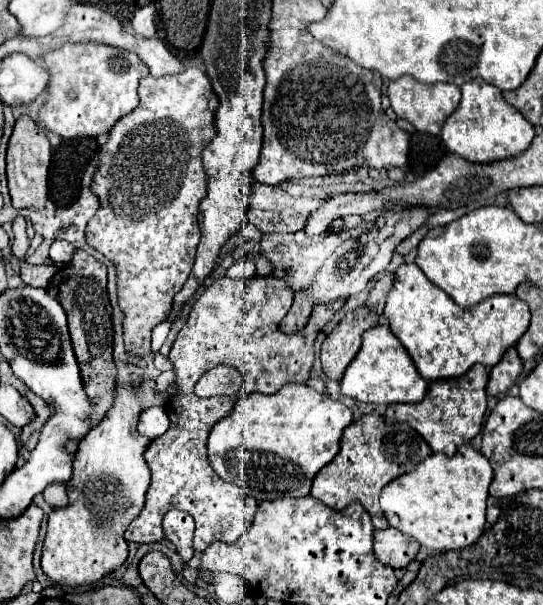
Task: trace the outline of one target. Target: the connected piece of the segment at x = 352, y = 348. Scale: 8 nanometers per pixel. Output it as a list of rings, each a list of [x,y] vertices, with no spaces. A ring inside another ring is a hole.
[[[366,304],[356,308],[354,314],[346,314],[340,324],[326,336],[322,344],[322,368],[324,374],[332,380],[340,380],[346,366],[352,362],[360,350],[360,336],[378,326],[380,316]]]

